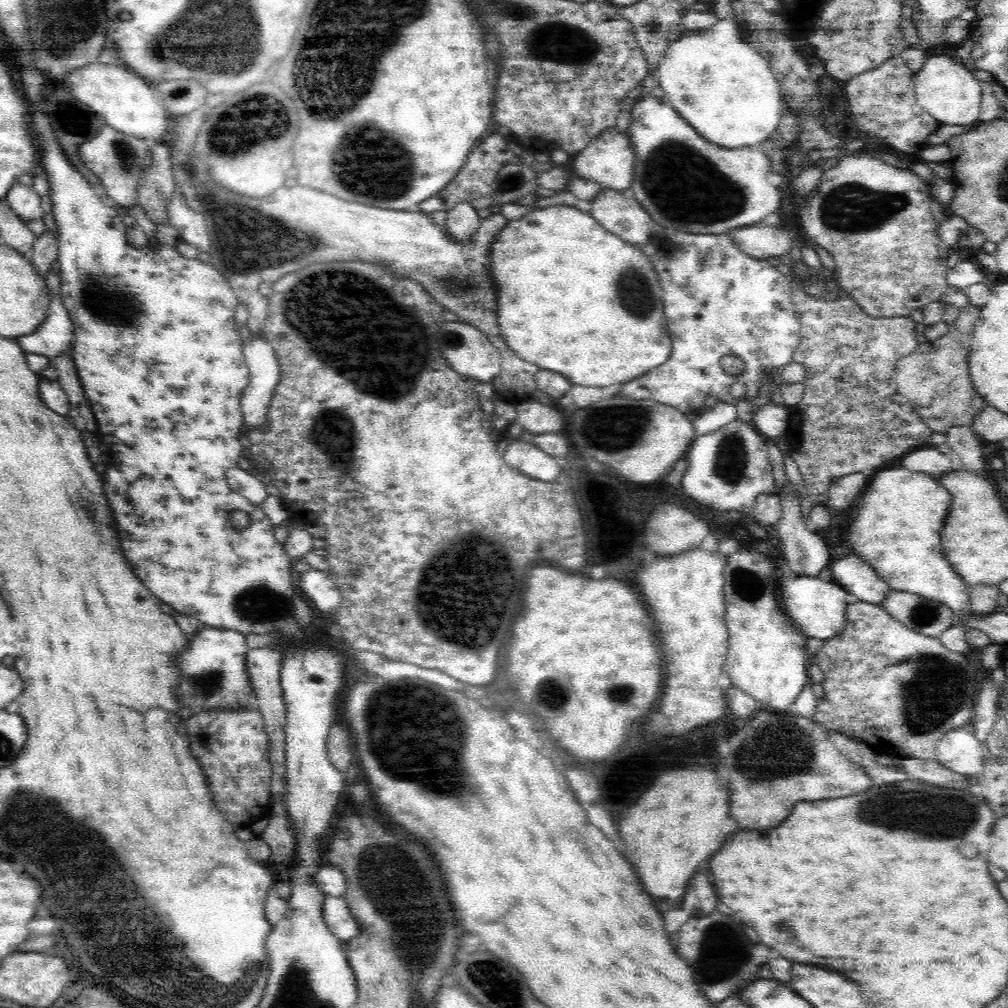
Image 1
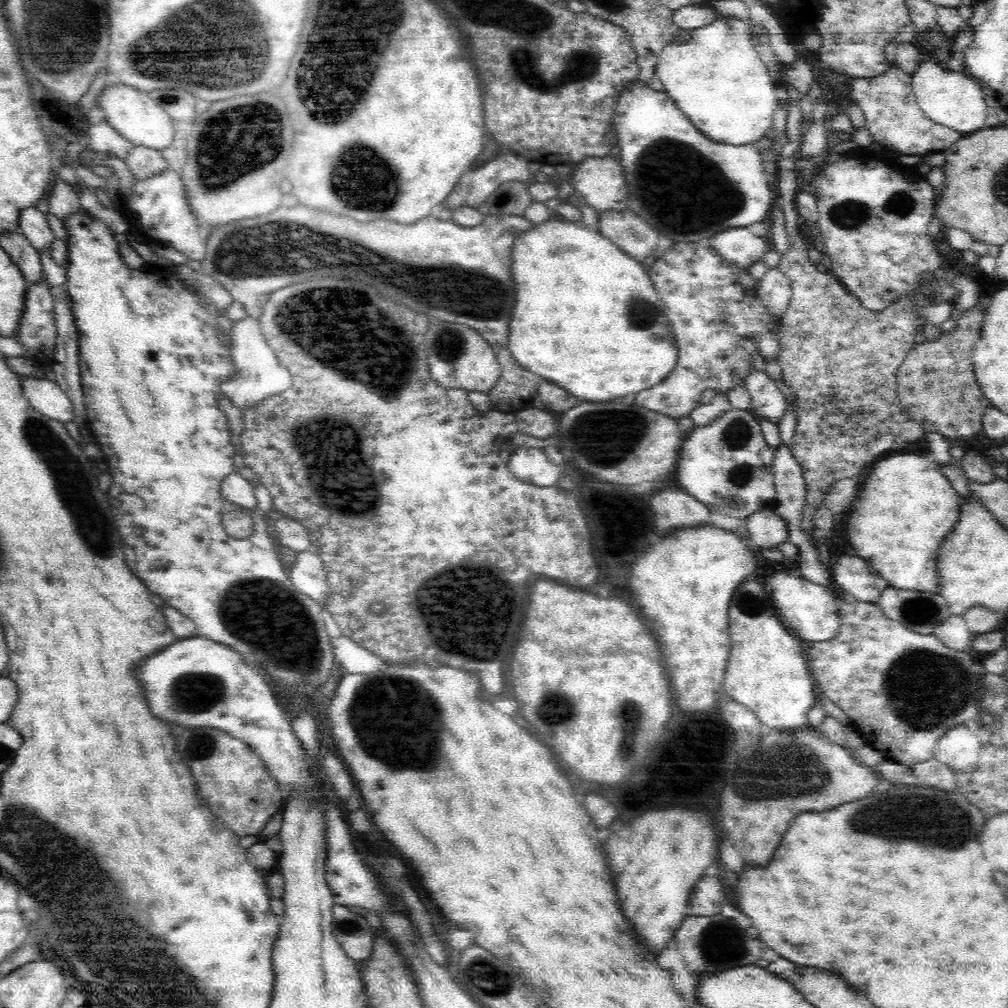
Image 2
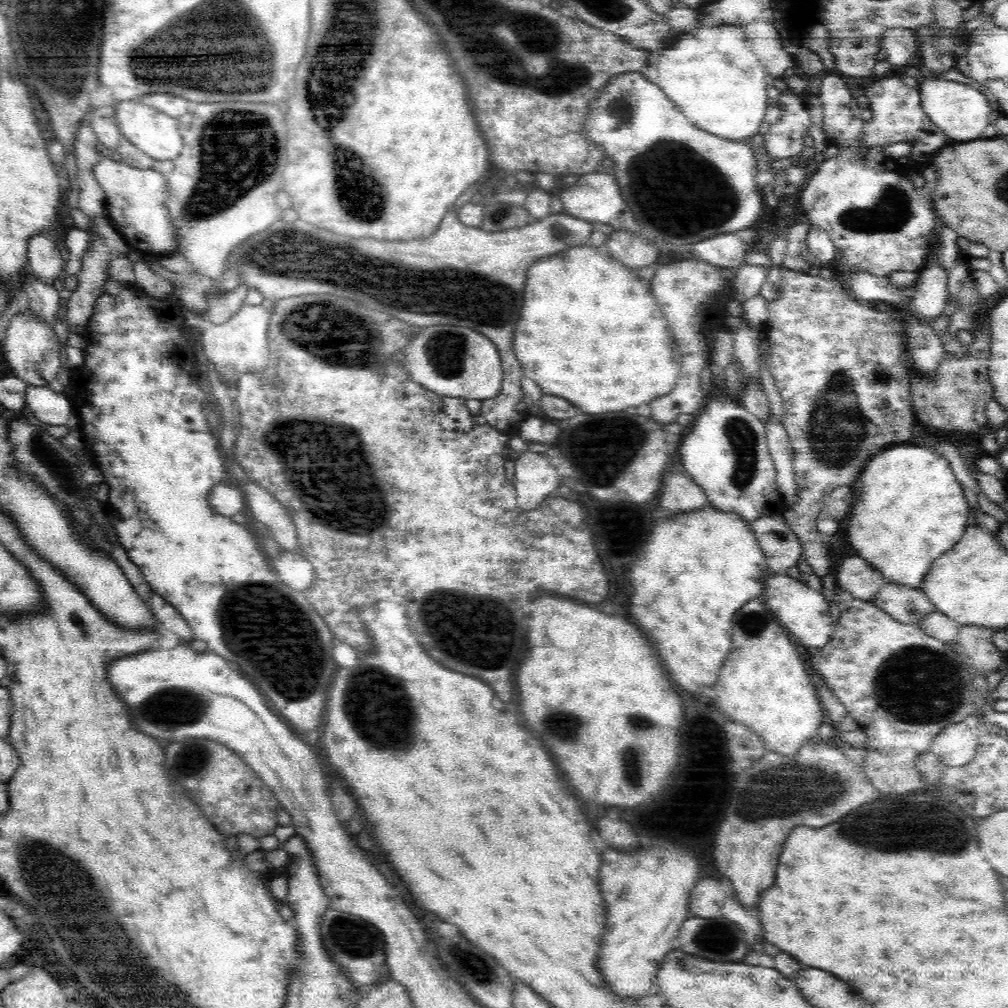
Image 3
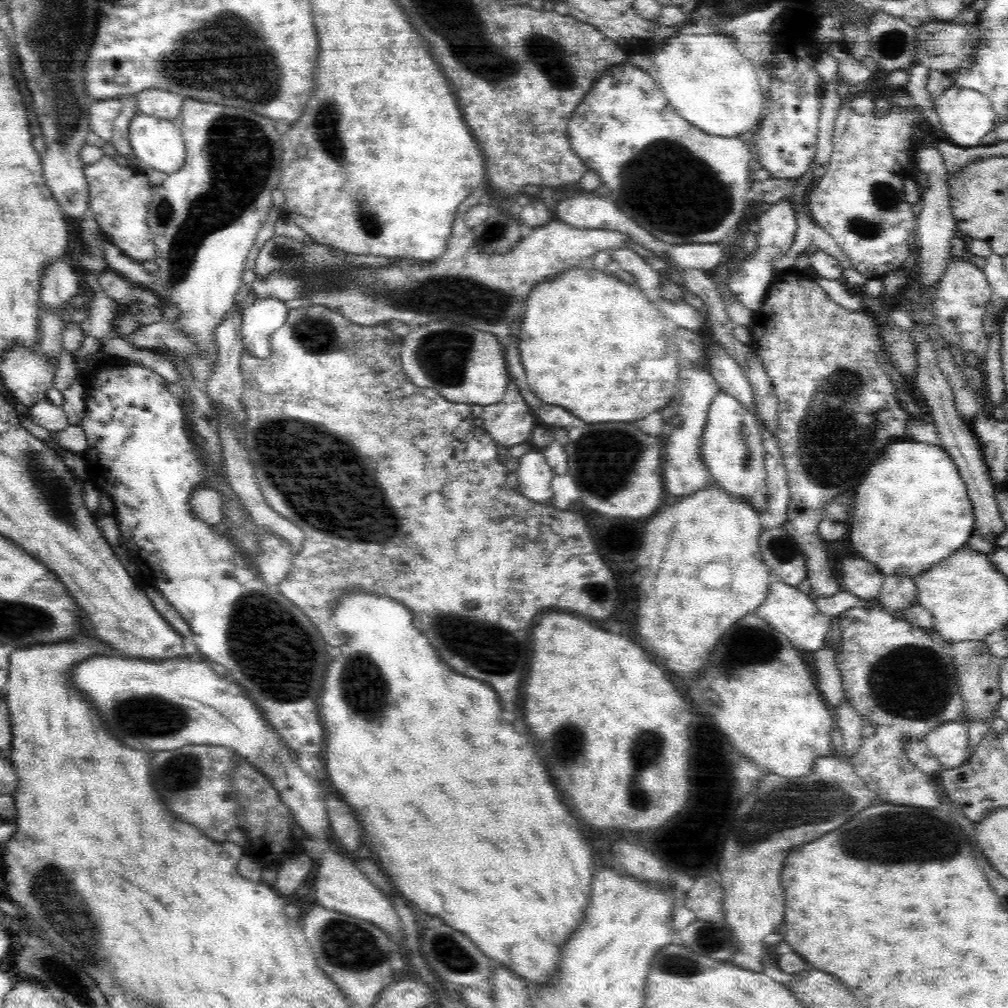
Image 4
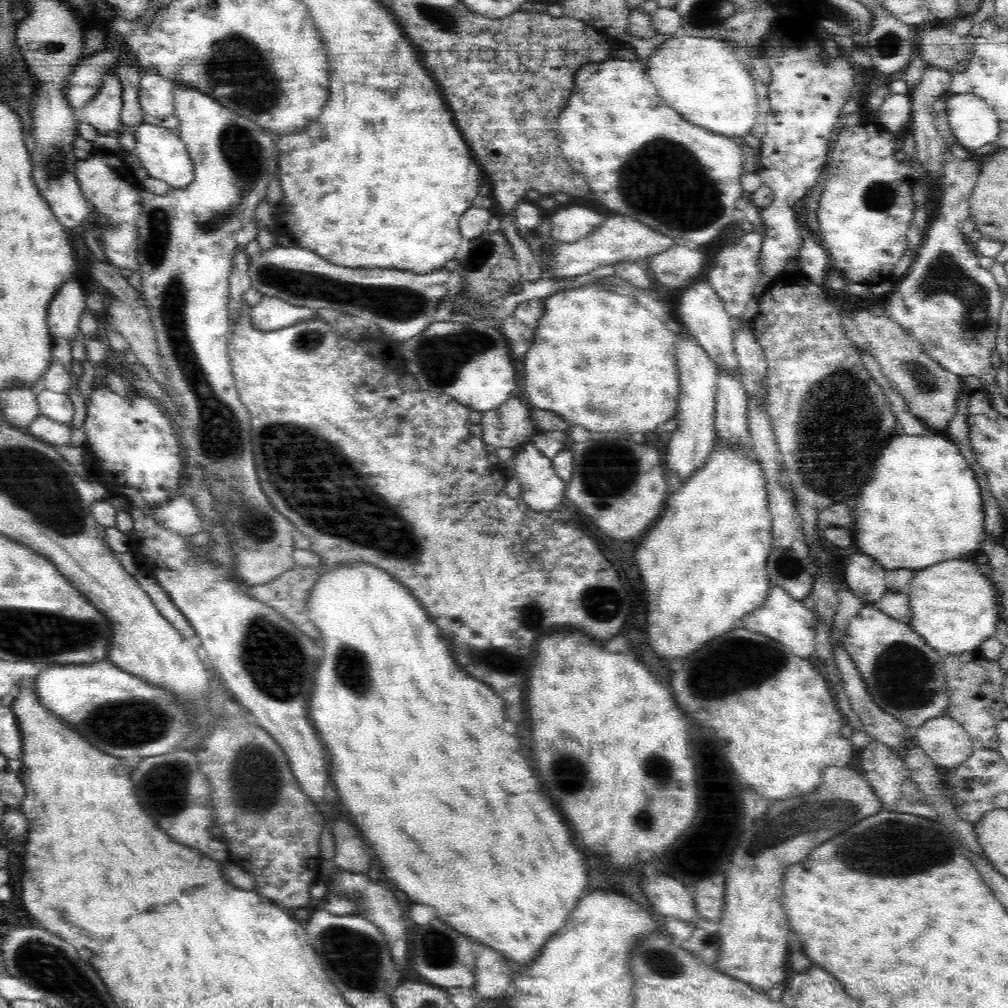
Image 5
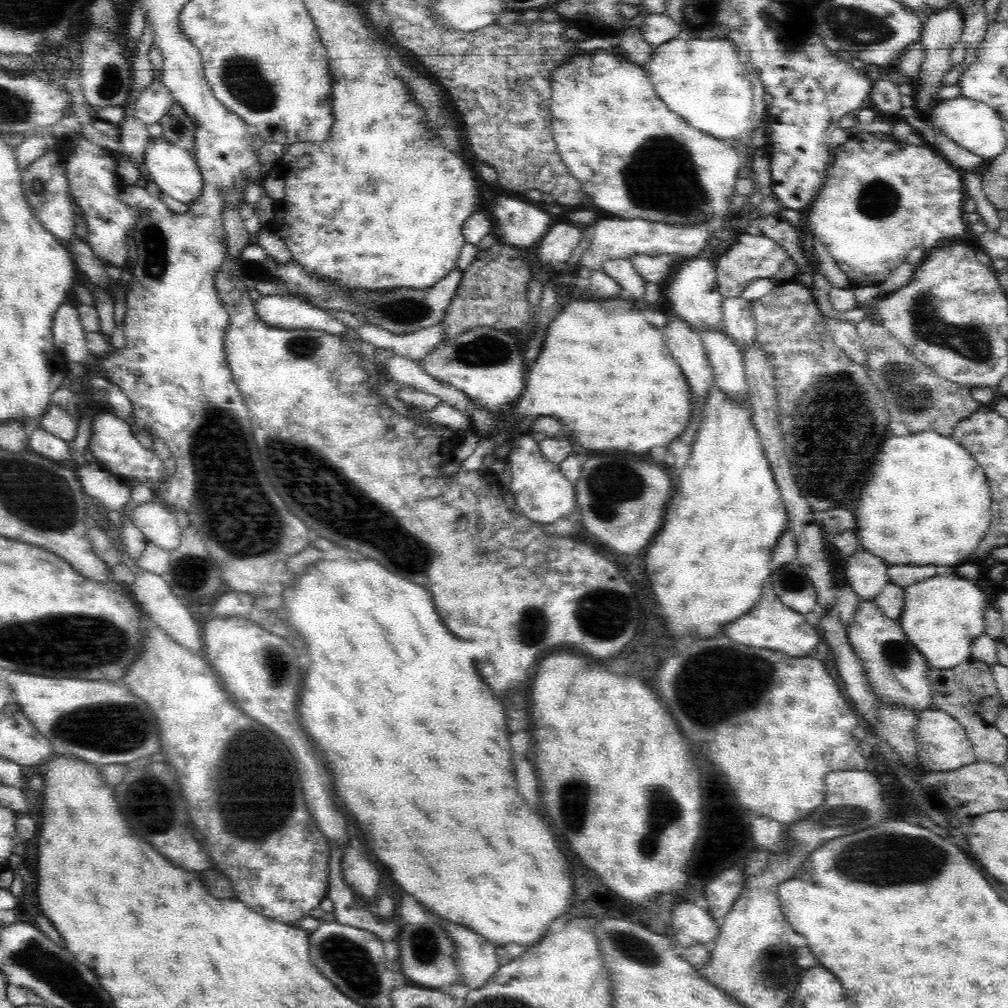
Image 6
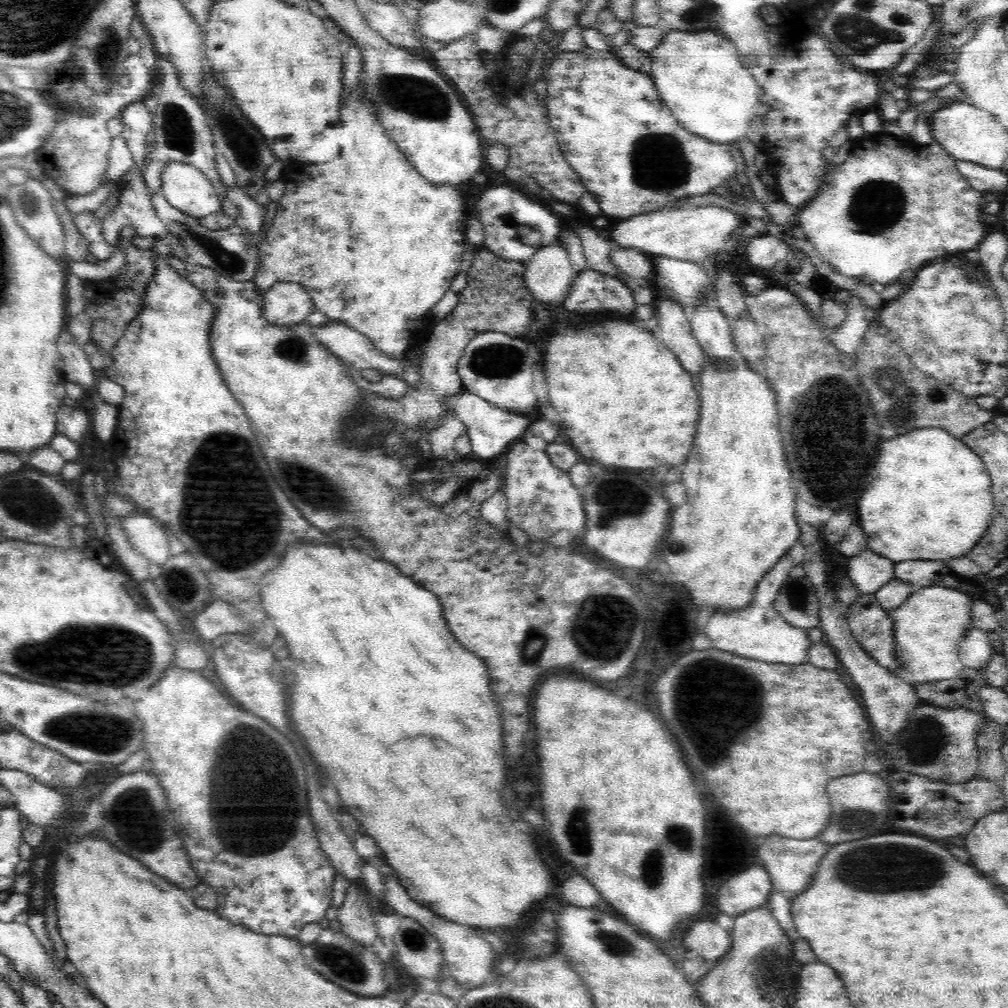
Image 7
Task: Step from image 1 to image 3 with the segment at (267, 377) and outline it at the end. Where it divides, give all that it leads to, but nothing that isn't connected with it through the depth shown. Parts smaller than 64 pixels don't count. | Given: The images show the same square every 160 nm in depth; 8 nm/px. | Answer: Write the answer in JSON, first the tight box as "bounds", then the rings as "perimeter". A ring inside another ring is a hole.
{"bounds":[182,303,272,385],"perimeter":[[[245,303],[229,319],[222,324],[210,322],[206,316],[196,315],[189,309],[182,309],[183,318],[188,326],[202,330],[201,347],[218,372],[222,383],[234,385],[239,374],[259,373],[270,360],[268,346],[268,328],[272,312],[262,305],[254,306]]]}

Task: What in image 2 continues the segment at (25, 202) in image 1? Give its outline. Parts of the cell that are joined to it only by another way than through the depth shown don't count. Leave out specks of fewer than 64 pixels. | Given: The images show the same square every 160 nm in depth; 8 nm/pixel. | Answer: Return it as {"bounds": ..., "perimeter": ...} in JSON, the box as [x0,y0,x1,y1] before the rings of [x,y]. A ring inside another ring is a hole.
{"bounds":[19,206,54,252],"perimeter":[[[36,206],[24,208],[20,212],[19,229],[38,252],[50,249],[54,244],[53,230],[46,221],[46,216],[38,211]]]}

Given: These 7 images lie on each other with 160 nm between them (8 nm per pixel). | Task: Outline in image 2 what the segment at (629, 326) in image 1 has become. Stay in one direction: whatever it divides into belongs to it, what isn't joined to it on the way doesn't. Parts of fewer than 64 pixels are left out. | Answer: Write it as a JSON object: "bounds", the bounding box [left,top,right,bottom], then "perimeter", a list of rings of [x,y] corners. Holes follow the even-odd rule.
{"bounds":[508,220,678,402],"perimeter":[[[548,220],[541,224],[536,224],[536,228],[526,230],[520,234],[514,242],[512,250],[512,278],[516,289],[516,302],[512,308],[510,318],[510,332],[508,332],[508,348],[512,356],[520,366],[534,375],[557,384],[560,388],[567,390],[570,394],[580,398],[580,400],[590,400],[590,402],[608,402],[620,396],[628,394],[638,394],[642,390],[648,390],[662,382],[677,364],[678,349],[671,331],[670,321],[666,316],[665,304],[660,295],[656,292],[648,270],[644,266],[618,248],[609,238],[602,236],[598,230],[578,225],[576,222],[564,220]]]}

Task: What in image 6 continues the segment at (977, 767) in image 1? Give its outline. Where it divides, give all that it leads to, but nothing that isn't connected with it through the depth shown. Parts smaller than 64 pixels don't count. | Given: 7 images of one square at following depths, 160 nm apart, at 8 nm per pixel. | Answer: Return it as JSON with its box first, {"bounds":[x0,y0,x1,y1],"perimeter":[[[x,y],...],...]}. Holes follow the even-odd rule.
{"bounds":[916,708,977,771],"perimeter":[[[928,708],[918,712],[916,738],[921,745],[924,755],[922,762],[926,765],[927,771],[956,770],[977,760],[965,728],[944,711]]]}

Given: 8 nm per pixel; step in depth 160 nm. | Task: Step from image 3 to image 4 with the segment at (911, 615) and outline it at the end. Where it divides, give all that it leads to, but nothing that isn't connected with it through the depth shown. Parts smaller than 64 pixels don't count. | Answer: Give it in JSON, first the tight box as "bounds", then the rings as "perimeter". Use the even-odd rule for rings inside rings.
{"bounds":[877,575,917,614],"perimeter":[[[885,575],[877,598],[884,609],[898,614],[917,604],[917,586],[912,577]]]}

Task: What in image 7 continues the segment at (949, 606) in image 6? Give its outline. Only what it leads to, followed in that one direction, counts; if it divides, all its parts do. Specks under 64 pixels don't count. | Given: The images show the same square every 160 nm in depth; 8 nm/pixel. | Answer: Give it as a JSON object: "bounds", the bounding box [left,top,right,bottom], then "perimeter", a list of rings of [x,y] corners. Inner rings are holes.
{"bounds":[887,585,974,685],"perimeter":[[[932,585],[912,592],[902,606],[887,612],[894,621],[895,657],[912,685],[956,678],[964,670],[957,648],[963,634],[973,627],[969,618],[972,604],[974,599],[968,593]]]}

